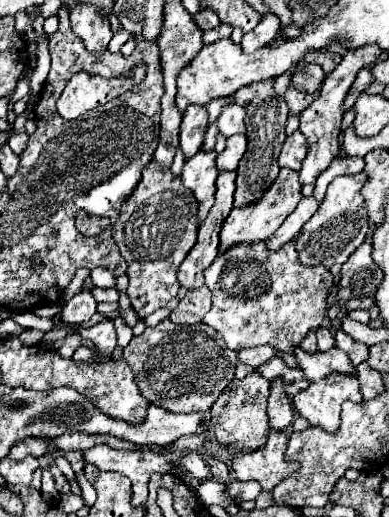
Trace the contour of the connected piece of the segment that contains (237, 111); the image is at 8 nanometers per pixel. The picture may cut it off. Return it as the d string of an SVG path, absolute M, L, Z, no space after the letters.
M230 103L222 109L222 113L218 115L216 119L216 125L218 125L218 131L224 135L224 137L230 137L230 135L238 135L238 133L244 133L246 127L244 127L244 107L236 105L236 103Z

